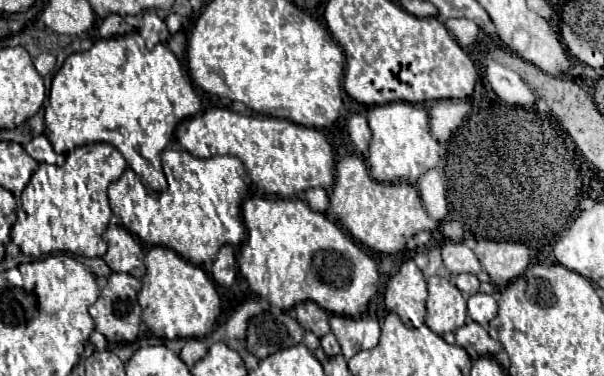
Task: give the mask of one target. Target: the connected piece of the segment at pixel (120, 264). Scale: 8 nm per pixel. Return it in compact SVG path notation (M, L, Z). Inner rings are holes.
M112 217L110 227L104 233L104 241L108 245L108 253L104 255L104 261L112 271L118 273L130 273L138 279L144 277L144 251L140 243L122 227L118 217Z

